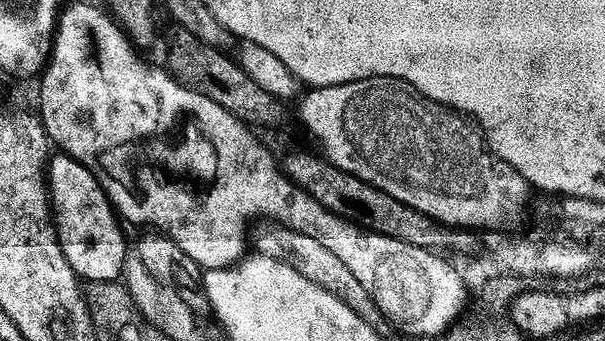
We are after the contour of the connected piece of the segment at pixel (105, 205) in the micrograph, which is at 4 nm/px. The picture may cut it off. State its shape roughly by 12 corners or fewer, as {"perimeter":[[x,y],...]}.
{"perimeter":[[68,156],[48,163],[63,252],[78,279],[116,282],[127,265],[119,215]]}

